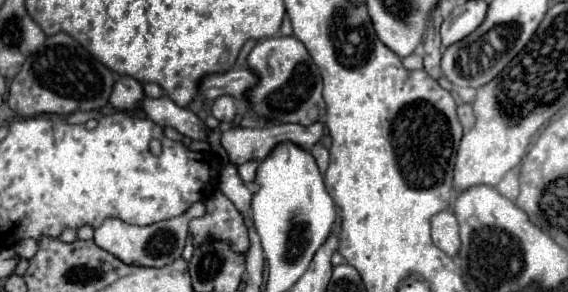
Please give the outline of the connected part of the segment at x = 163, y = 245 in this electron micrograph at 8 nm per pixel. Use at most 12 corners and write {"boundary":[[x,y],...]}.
{"boundary":[[188,216],[152,226],[108,218],[94,242],[124,264],[180,258]]}

